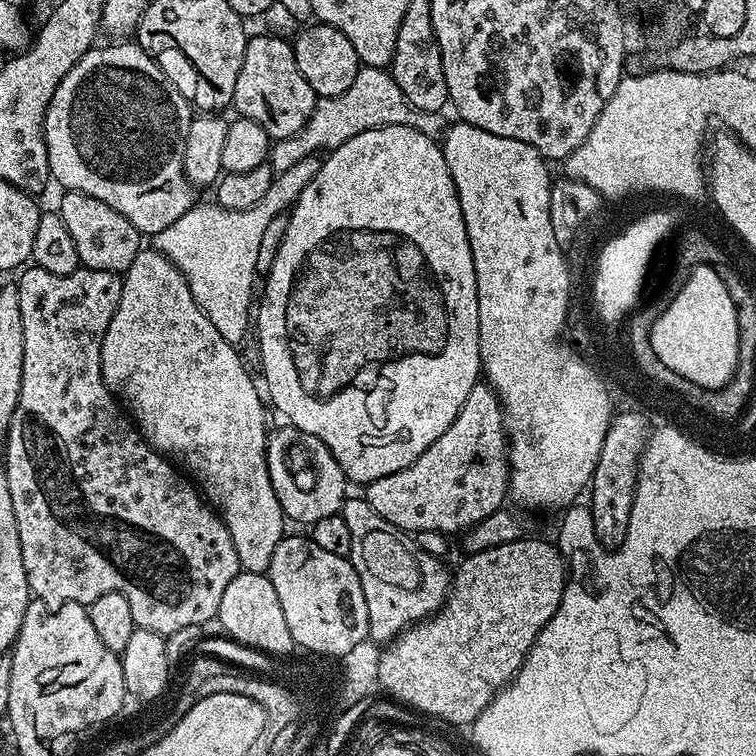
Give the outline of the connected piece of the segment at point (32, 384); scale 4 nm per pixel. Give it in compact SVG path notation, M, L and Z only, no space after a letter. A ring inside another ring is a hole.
M28 266L19 276L16 289L18 303L22 306L22 390L18 390L18 406L14 406L14 414L6 429L8 445L4 448L2 467L6 470L6 482L10 486L14 522L18 522L18 542L22 546L22 566L26 566L29 593L42 601L45 609L51 610L66 602L87 606L101 594L117 592L126 598L126 602L130 602L130 614L134 614L137 628L154 630L165 638L173 636L178 630L186 630L186 626L198 626L207 620L216 620L220 615L222 594L226 591L226 586L230 586L230 582L234 582L242 570L234 542L223 519L209 507L197 485L191 479L183 480L179 476L181 473L144 439L102 378L102 338L106 338L106 326L110 326L114 310L118 310L118 298L122 298L121 277L115 272L83 266L77 268L74 274L65 276Z

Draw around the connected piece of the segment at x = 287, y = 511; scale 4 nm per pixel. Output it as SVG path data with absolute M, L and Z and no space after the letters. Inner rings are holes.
M281 424L269 431L265 440L267 450L267 473L270 476L272 489L275 497L278 498L279 505L282 506L285 517L289 521L304 523L304 526L311 526L322 518L335 516L343 507L347 497L346 486L348 479L341 466L338 465L337 459L330 453L330 448L321 440L309 441L310 458L314 466L314 486L312 490L303 488L302 485L296 484L293 474L286 469L286 450L288 444L293 438L296 438L296 431L292 425Z

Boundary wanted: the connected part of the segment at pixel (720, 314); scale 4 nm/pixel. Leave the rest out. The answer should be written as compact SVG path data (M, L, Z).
M712 266L692 268L691 271L689 271L689 281L682 286L682 290L680 290L676 296L671 297L667 302L669 304L665 306L664 313L662 313L657 320L653 319L650 324L651 355L660 358L661 369L667 370L673 377L681 376L703 388L721 388L722 386L726 386L726 382L730 382L730 378L734 374L736 363L738 362L738 318L736 317L736 307L728 293L728 287L725 286L724 280L719 276L717 269Z

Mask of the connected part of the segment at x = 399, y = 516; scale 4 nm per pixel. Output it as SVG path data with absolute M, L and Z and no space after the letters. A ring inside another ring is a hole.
M477 382L466 402L462 402L458 418L450 422L450 430L434 446L410 466L367 484L362 496L379 516L403 532L463 534L505 507L510 496L509 471L504 410L495 390L487 383Z

